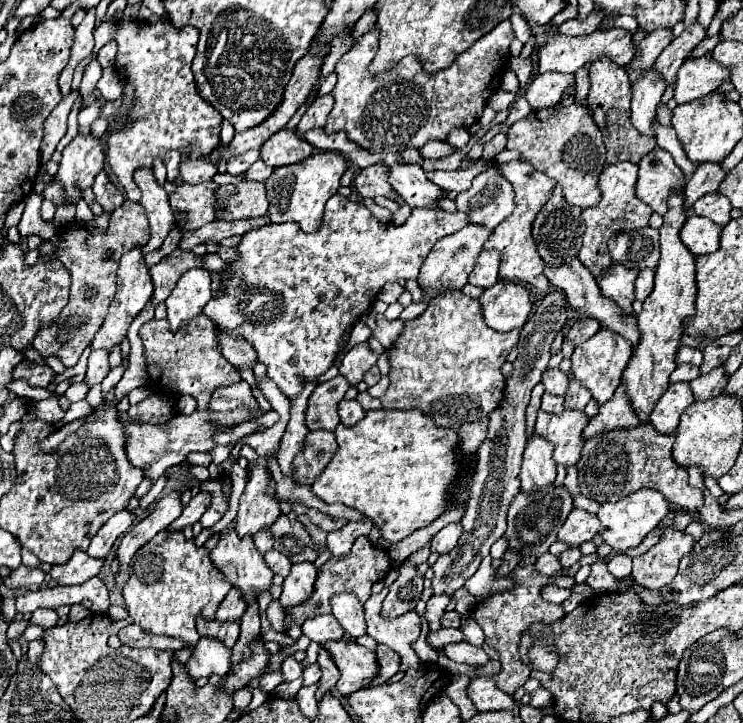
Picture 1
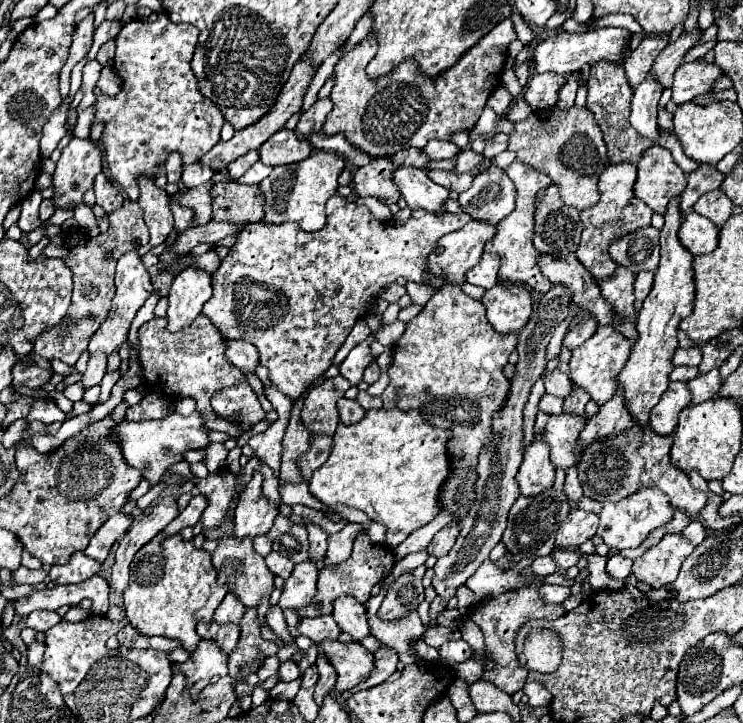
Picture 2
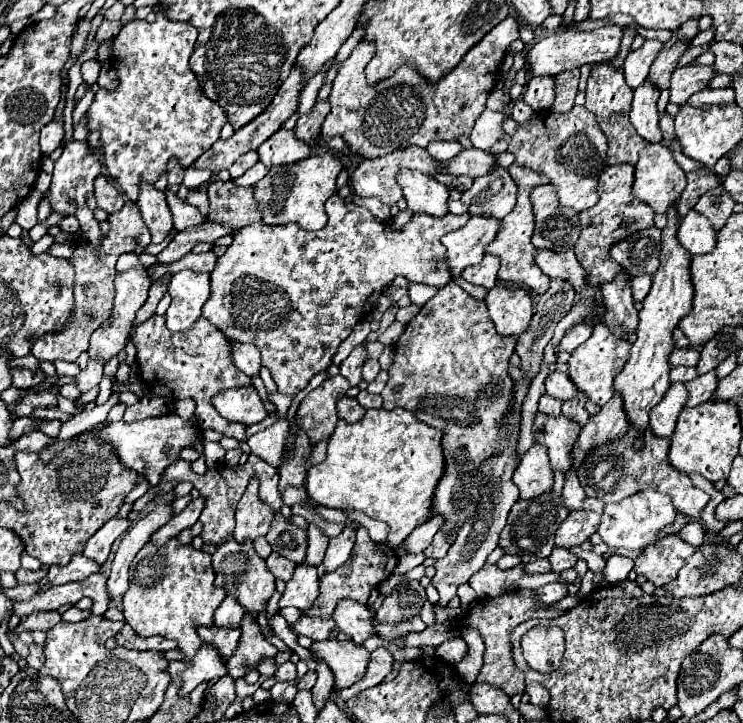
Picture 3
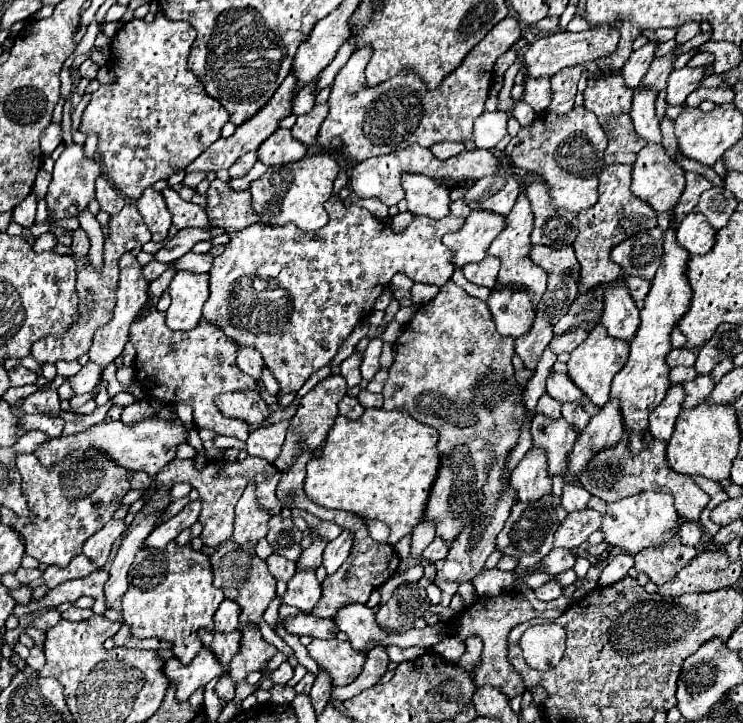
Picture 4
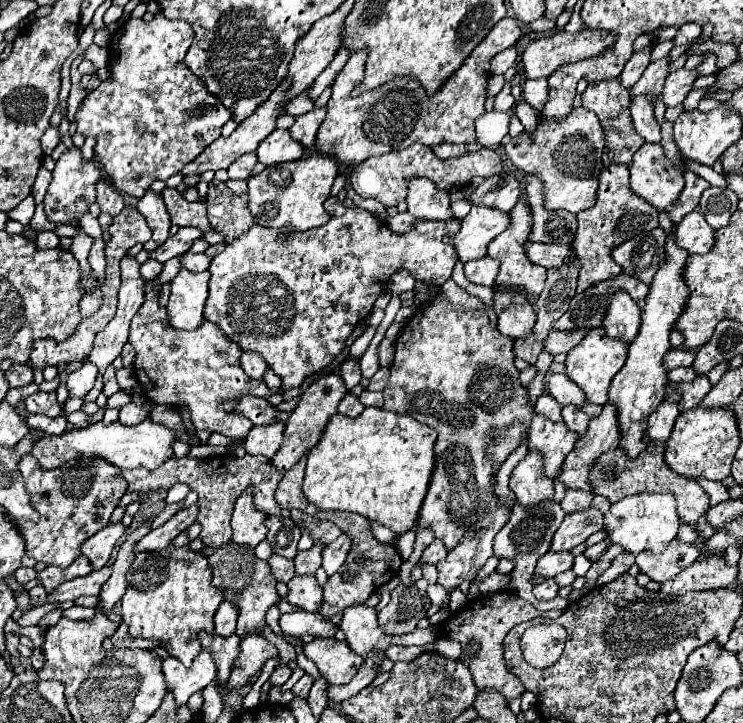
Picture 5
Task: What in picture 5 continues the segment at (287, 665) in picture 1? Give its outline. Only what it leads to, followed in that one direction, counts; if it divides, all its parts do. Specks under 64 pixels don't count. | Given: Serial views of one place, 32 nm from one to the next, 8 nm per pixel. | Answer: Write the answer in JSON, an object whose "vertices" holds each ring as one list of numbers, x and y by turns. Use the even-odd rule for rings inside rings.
{"vertices":[[278,666,272,674,270,674,270,678,268,678,268,682,270,682,270,686,282,686,288,678,290,678,290,668,288,666]]}

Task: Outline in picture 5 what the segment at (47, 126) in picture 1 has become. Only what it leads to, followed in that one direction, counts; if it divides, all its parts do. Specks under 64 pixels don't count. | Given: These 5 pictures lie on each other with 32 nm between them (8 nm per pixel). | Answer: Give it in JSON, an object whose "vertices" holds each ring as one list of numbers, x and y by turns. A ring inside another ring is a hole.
{"vertices":[[48,128,48,130,44,132,44,136,42,136,42,150,44,150,44,154,50,156,52,150,58,146,58,142,60,142,58,128]]}

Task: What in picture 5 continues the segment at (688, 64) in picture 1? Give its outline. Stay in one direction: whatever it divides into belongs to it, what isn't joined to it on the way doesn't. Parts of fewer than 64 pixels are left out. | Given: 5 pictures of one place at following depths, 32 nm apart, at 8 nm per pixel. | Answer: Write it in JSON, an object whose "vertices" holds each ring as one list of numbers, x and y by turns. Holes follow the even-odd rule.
{"vertices":[[680,68,672,72,662,88,662,102,666,106,678,106,686,98,686,94,692,90,692,84,696,80,696,70]]}

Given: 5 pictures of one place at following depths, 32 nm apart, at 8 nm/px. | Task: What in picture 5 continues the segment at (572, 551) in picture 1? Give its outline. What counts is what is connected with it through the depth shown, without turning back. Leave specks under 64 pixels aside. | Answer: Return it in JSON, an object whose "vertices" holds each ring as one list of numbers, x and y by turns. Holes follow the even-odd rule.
{"vertices":[[546,552,546,554,536,562,534,574,536,574,536,576,542,576,542,578,554,578,556,574,570,570,572,564,574,564,574,558,572,558,570,552,564,552,564,554]]}

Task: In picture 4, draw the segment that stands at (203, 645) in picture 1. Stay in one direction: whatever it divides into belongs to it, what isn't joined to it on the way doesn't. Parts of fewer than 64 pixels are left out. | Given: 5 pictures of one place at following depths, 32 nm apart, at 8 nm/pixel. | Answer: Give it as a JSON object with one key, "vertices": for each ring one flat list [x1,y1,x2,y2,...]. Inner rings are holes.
{"vertices":[[202,648,188,666,180,664,176,658,166,660,164,674,168,676,168,682,176,686,176,700,186,702,192,692,220,676,220,664,216,664,216,658,208,652,208,648]]}

